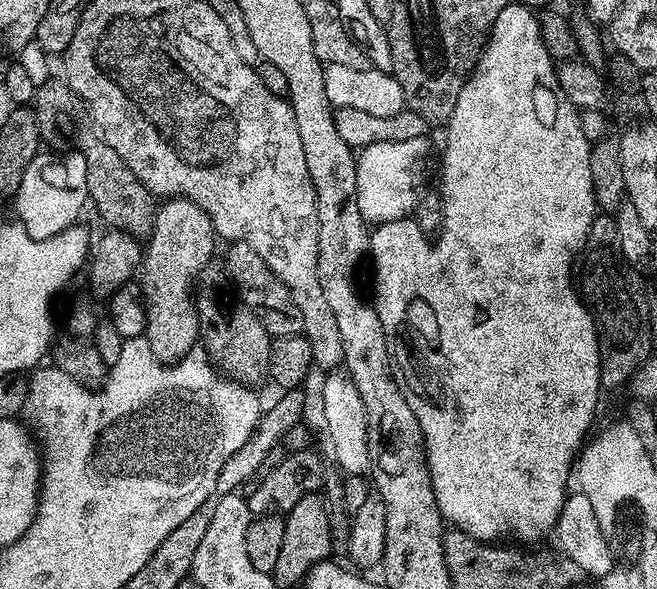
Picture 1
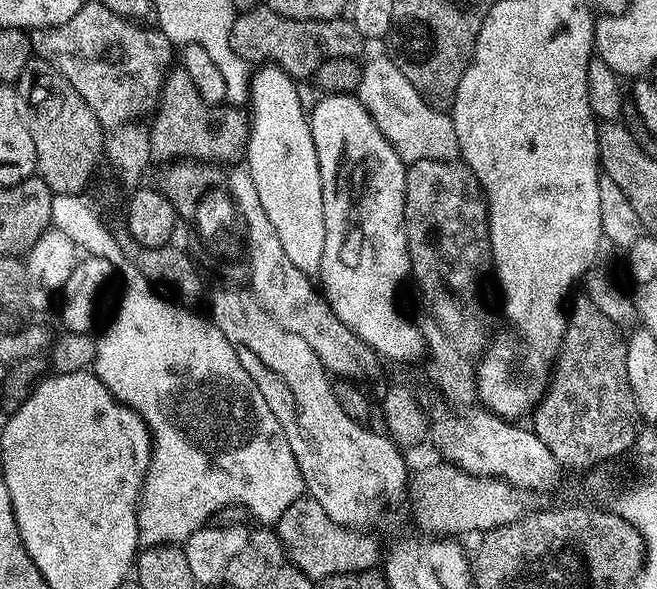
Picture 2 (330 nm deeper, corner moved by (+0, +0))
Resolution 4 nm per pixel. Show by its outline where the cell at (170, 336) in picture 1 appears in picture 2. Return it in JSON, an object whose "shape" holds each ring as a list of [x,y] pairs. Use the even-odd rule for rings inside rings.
{"shape":[[[176,66],[169,71],[164,78],[164,88],[160,92],[160,103],[154,109],[151,117],[150,135],[152,138],[152,155],[157,161],[164,162],[183,161],[191,158],[193,161],[205,161],[215,166],[228,166],[245,155],[248,147],[248,129],[250,116],[240,106],[213,106],[200,97],[200,91],[196,89],[196,83],[190,78],[190,74],[182,66]]]}

